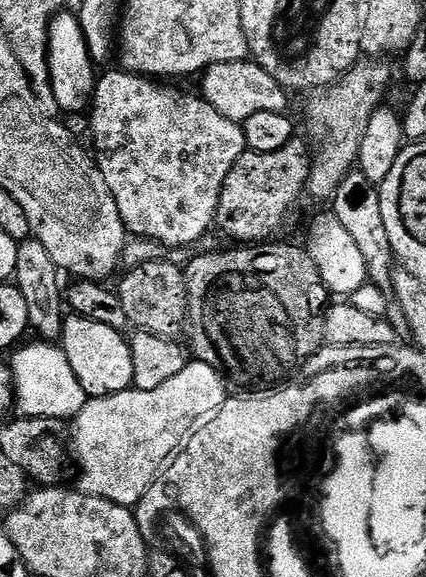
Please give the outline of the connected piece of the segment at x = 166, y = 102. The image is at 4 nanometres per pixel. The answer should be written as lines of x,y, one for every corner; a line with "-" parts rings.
122,68
111,70
107,75
100,77
95,83
95,93
89,103
89,117
91,119
90,137
95,138
95,150
93,157
95,165
99,167
101,176
105,176
105,184
109,184
109,192
113,192
113,200
117,200
117,212
121,212
121,220
125,224
128,235
137,238
150,238
152,242
158,242
160,247
167,246
191,246
194,242
199,242
207,234
210,226
216,225
215,213
219,207
219,197
221,188
225,184
225,176
237,164
237,160
247,150
245,132
240,123
229,120
229,116
221,116
213,104
209,104
202,98
187,94
184,98
178,98
173,91
162,81
151,76
142,74
132,74

